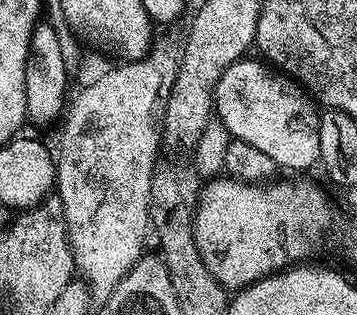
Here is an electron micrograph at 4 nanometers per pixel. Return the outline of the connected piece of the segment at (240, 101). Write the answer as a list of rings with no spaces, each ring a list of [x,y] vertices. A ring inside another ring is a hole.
[[[245,57],[231,63],[217,80],[214,88],[214,115],[219,126],[232,139],[240,139],[246,145],[259,149],[274,161],[277,168],[289,167],[292,173],[304,173],[307,167],[320,162],[320,111],[295,79],[273,69],[259,58]]]

